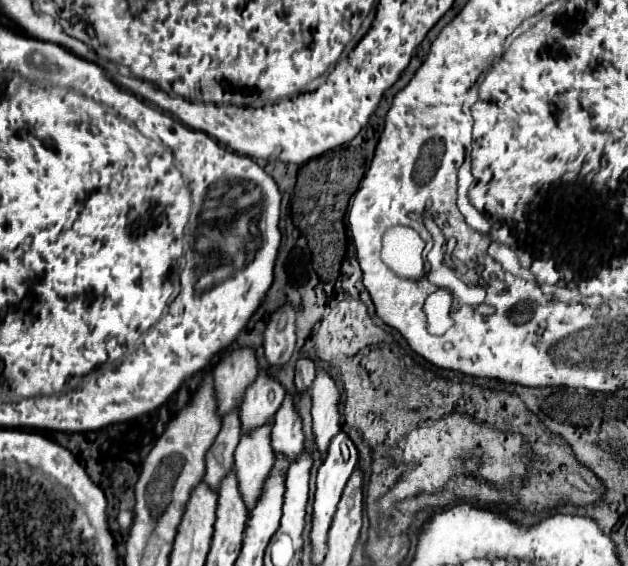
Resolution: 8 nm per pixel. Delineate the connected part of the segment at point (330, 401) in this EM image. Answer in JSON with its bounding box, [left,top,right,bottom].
[312,370,340,460]

